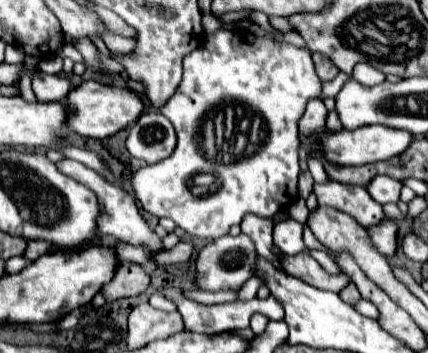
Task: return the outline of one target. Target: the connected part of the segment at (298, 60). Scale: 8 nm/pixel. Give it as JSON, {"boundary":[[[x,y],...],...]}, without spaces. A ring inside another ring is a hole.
{"boundary":[[[219,29],[219,31],[211,33],[211,35],[207,35],[205,43],[201,47],[197,47],[195,51],[191,51],[183,59],[183,81],[177,87],[175,95],[161,107],[161,113],[173,123],[173,127],[177,131],[177,147],[175,147],[173,155],[167,157],[165,161],[155,163],[155,165],[141,167],[133,175],[133,189],[135,189],[137,199],[141,201],[143,209],[153,213],[155,217],[169,217],[169,219],[173,219],[189,235],[195,235],[195,237],[201,237],[201,239],[217,239],[221,235],[227,235],[231,225],[239,225],[243,215],[247,215],[247,213],[255,213],[259,217],[273,217],[281,209],[291,206],[298,199],[299,155],[297,155],[297,145],[295,145],[295,127],[297,127],[297,121],[299,121],[301,113],[305,111],[305,103],[309,99],[321,99],[321,79],[315,73],[315,65],[313,65],[309,49],[299,49],[299,47],[295,47],[291,43],[275,41],[271,37],[257,37],[257,35],[253,35],[251,31],[245,31],[245,29],[237,29],[237,31]],[[207,119],[211,119],[215,123],[215,153],[207,153],[207,149],[205,149],[207,145],[205,145],[205,139],[203,139],[203,125],[207,123]],[[199,173],[215,175],[221,181],[219,189],[195,187],[193,185],[193,177],[199,175]]]}

